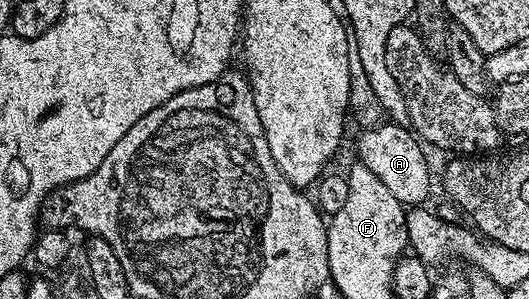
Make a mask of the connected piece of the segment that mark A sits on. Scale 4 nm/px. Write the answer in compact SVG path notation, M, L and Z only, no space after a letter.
M380 123L361 130L356 145L357 160L368 167L403 206L419 206L425 202L423 200L430 191L430 171L422 151L423 146L407 126L398 123L386 124Z

